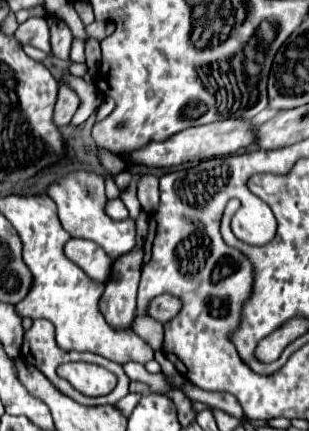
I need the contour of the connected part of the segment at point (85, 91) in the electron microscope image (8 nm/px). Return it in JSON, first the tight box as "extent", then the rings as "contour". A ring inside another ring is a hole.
{"extent":[60,71,102,125],"contour":[[[64,71],[60,81],[68,81],[68,85],[72,85],[72,89],[76,89],[76,95],[82,99],[82,105],[78,107],[76,115],[72,117],[72,125],[84,123],[94,113],[94,109],[102,103],[102,95],[94,87],[94,83],[88,83],[82,77],[74,77],[68,71]]]}

